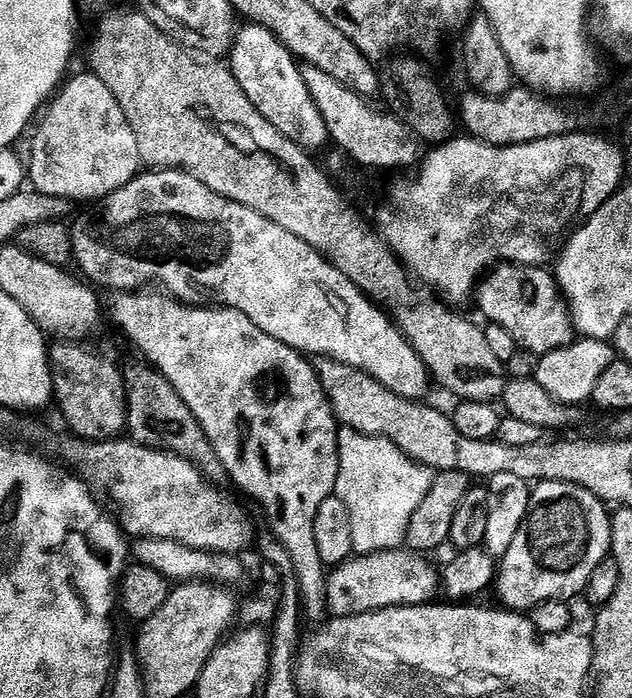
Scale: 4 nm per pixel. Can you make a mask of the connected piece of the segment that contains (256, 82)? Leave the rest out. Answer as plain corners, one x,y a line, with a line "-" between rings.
257,24
241,27
230,53
230,67
246,98
254,102
258,114
262,114
262,118
266,118
274,130
290,138
290,142
309,154
316,154
319,148
329,147
326,122
322,122
322,114
318,114
318,106
314,106
314,98
310,98
306,82
302,82
300,64
286,50
286,46
282,46
282,42
270,34
270,30

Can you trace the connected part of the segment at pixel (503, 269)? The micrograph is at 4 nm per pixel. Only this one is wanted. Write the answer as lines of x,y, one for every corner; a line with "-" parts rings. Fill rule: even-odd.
498,266
483,277
474,300
480,303
480,312
485,316
488,324
502,326
507,330
510,338
525,352
532,352
536,357
550,354
554,350
562,350
570,346
574,339
574,325
572,313
568,307
564,293
557,284
555,275
547,267
530,268
527,266

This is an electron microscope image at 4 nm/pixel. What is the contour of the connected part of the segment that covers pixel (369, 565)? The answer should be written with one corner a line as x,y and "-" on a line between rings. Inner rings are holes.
407,550
375,552
369,556
353,555
351,560
335,565
328,572
328,585
324,591
327,611
333,617
357,616
367,612
377,612
383,608
415,608
417,604
435,601
442,588
442,576
438,568
428,560
431,559

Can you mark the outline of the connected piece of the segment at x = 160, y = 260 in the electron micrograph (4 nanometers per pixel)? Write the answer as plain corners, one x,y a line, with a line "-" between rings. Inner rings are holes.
175,170
141,171
140,175
134,177
129,184
122,186
117,192
111,192
95,206
89,208
92,209
85,216
78,217
76,225
73,223
70,231
75,267
80,267
85,272
83,275
93,285
101,284
104,288
113,288
116,294
132,294
137,290
147,289
144,288
147,284
161,284
165,288
161,289
171,299
179,303
189,306
233,308
242,314
246,314
246,318
250,318
250,322
254,322
254,326
258,326
258,330
266,330
266,334
270,334
270,338
278,338
278,342
290,346
295,352
305,353
312,358
325,356
334,362
354,366
358,371
373,376
379,384
386,386
394,394
398,394
407,400
420,402
427,397
424,395
428,392
428,384
430,385
430,373
422,362
420,355
413,350
412,345
408,343
407,337
404,336
399,327
393,321
391,324
372,305
375,303
360,291
360,287
354,282
350,282
350,278
346,278
346,274
342,274
342,270
338,270
330,261
324,259
318,250
314,250
306,242
302,242
302,238
298,238
298,234
290,234
290,230
282,230
282,226
278,226
278,222
270,222
270,218
266,218
238,202
222,198
222,194
214,194
214,190
210,190
210,186
202,186
202,182
198,182
198,178

